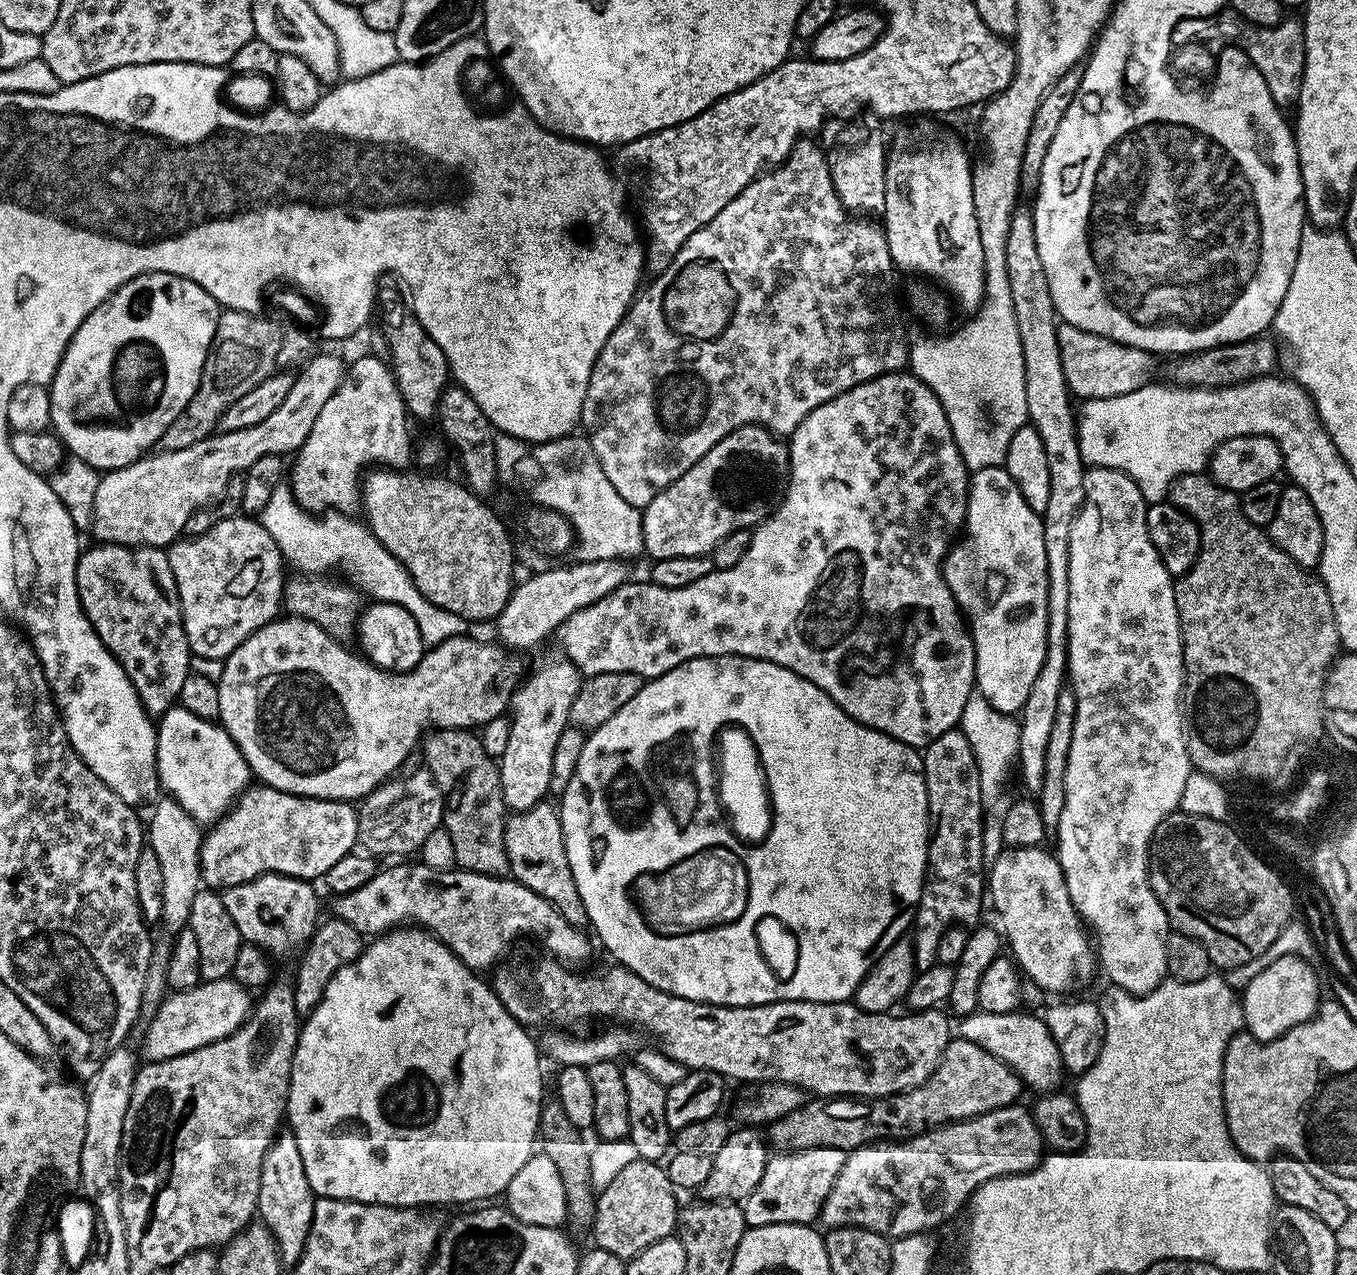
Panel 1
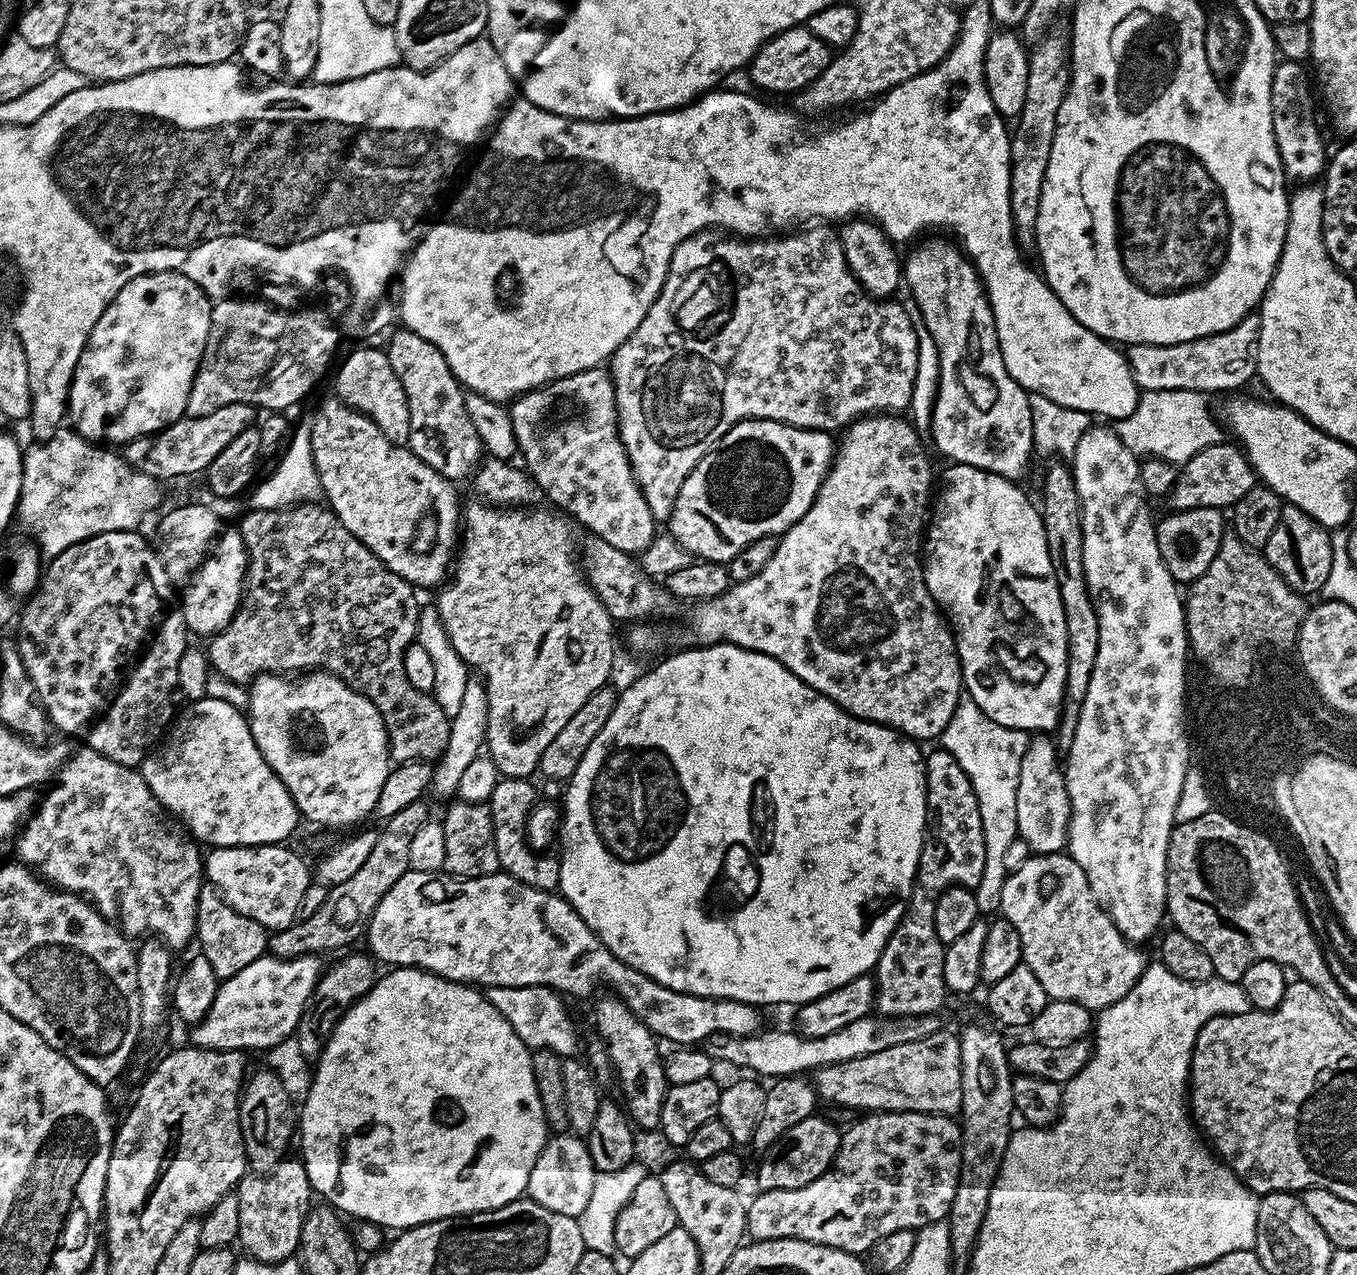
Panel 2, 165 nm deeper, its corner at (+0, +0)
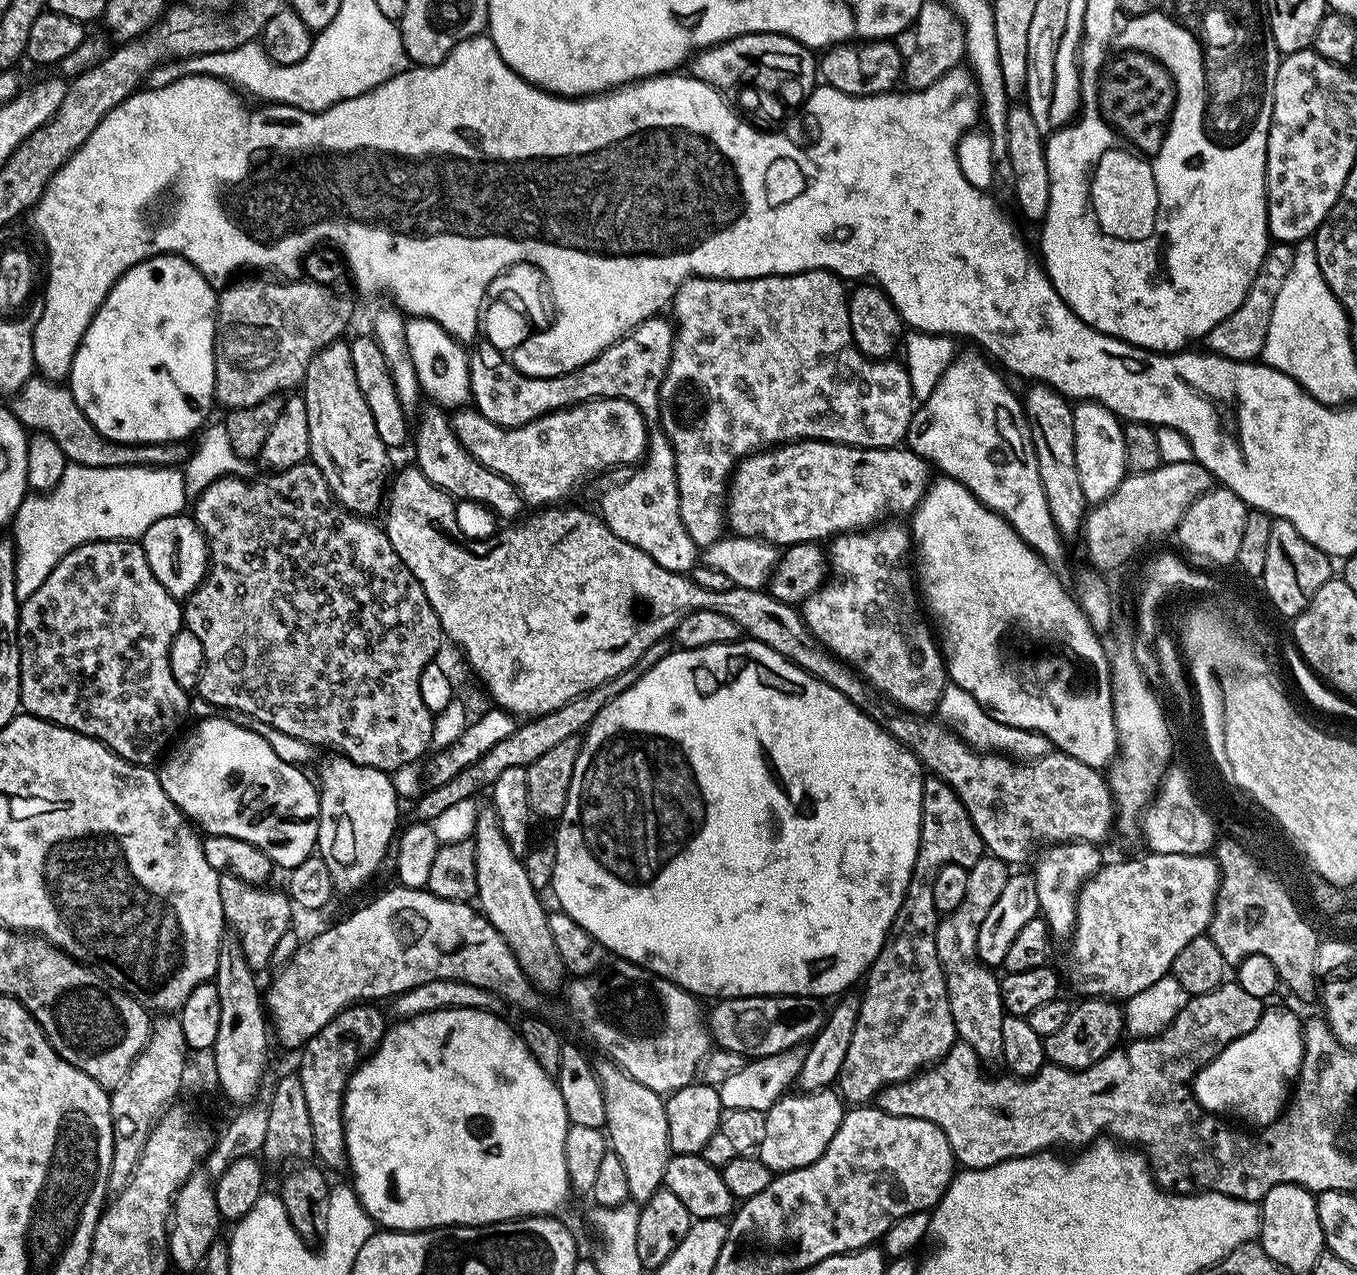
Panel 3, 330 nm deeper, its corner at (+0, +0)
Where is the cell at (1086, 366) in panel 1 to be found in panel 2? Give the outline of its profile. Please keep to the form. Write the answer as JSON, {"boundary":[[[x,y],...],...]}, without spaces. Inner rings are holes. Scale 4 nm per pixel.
{"boundary":[[[1253,314],[1242,318],[1242,322],[1238,322],[1230,330],[1222,330],[1218,334],[1210,334],[1202,338],[1194,338],[1190,342],[1178,342],[1177,344],[1130,344],[1127,345],[1126,355],[1128,357],[1128,365],[1132,371],[1132,377],[1136,383],[1136,387],[1144,392],[1157,392],[1158,390],[1190,390],[1191,392],[1202,392],[1205,394],[1213,394],[1212,392],[1228,392],[1224,394],[1232,394],[1240,388],[1243,384],[1248,384],[1251,380],[1257,379],[1256,363],[1258,362],[1258,338],[1260,337],[1260,317]]]}

